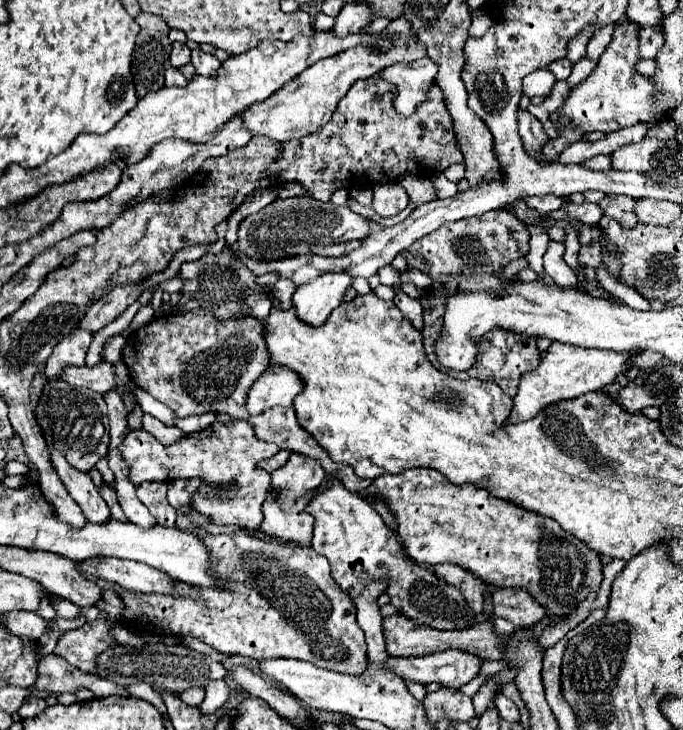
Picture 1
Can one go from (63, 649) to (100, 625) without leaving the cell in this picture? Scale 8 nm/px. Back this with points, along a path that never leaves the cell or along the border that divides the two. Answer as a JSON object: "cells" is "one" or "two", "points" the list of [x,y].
{"cells":"one","points":[[83,641]]}

